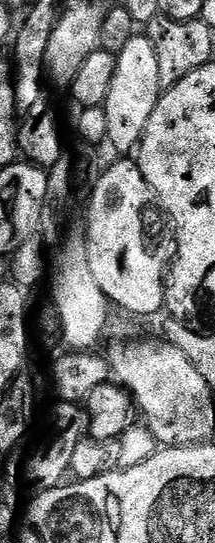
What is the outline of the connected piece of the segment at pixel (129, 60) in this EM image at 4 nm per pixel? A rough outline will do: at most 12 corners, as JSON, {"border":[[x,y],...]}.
{"border":[[149,37],[116,53],[106,141],[140,145],[163,91]]}

